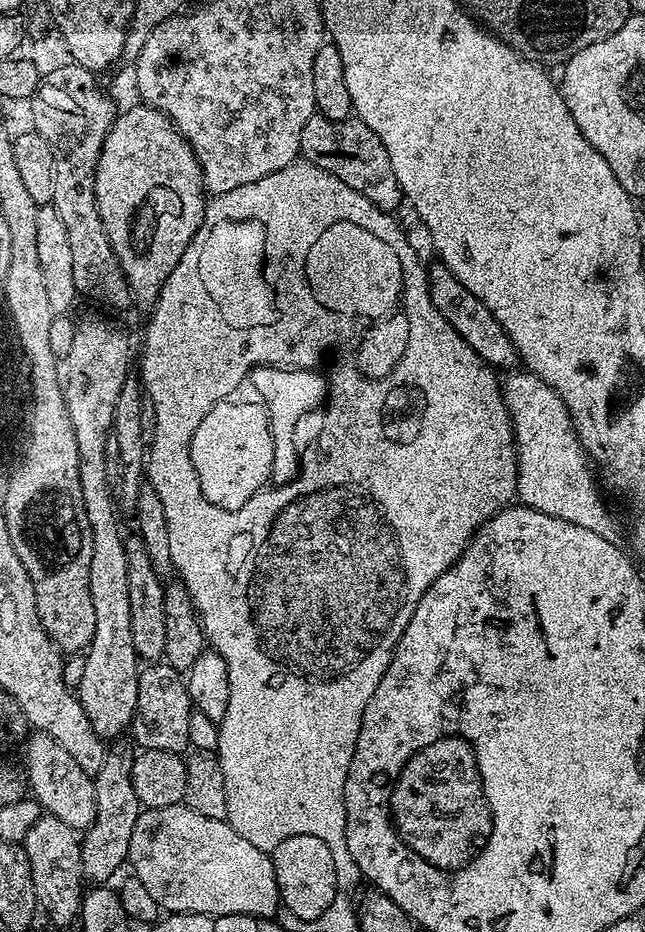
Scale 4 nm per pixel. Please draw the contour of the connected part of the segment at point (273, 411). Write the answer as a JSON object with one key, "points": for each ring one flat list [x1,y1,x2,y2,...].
{"points":[[257,366,250,373,250,384,257,392,271,421,273,438,273,468,271,483,284,484,292,480,298,471,298,452,296,456,296,427,307,412,315,413,325,403,328,394,327,379,319,371,303,368,274,368]]}

